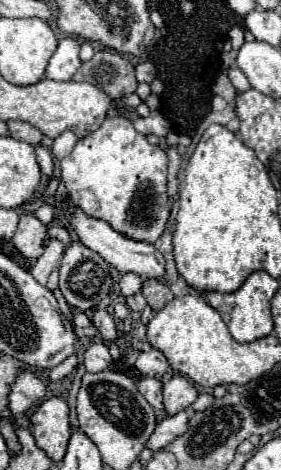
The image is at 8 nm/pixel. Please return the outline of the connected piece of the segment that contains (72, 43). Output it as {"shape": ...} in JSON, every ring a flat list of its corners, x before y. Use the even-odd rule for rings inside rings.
{"shape":[[63,37,59,41,55,55,49,59,45,77,53,79,53,81,69,81,73,77,73,73,81,67,79,47,81,45,75,37]]}

